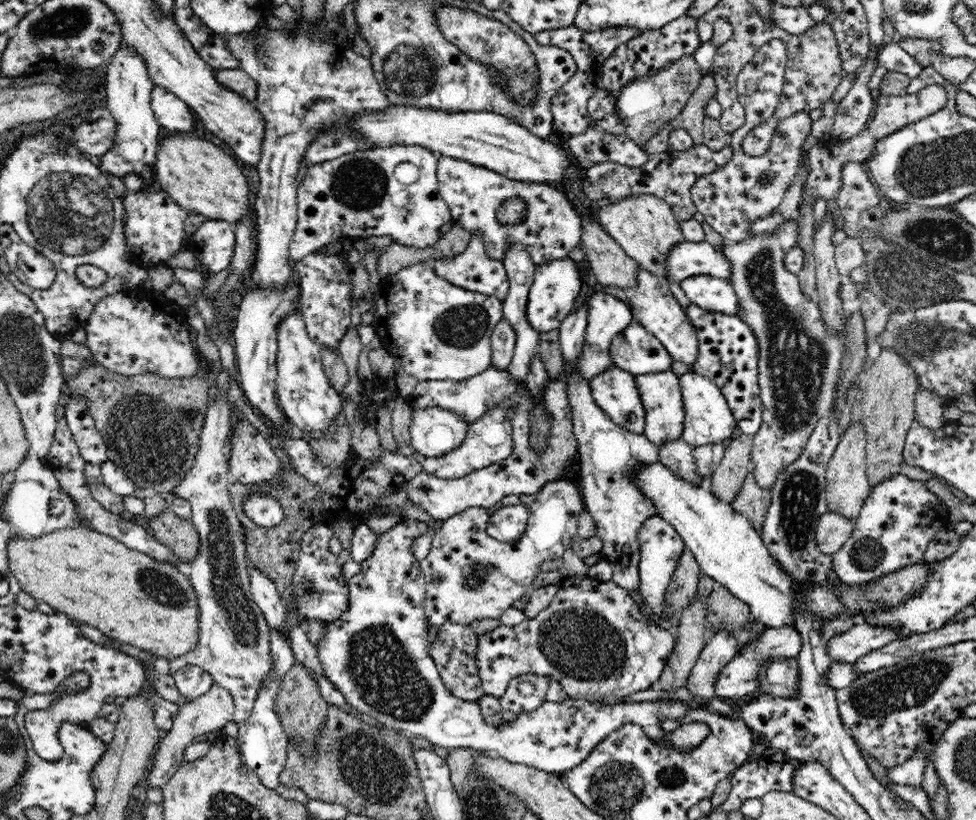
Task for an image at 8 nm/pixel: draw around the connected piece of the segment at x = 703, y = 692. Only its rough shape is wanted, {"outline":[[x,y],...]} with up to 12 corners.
{"outline":[[710,634],[687,678],[691,705],[706,707],[737,652],[736,634]]}

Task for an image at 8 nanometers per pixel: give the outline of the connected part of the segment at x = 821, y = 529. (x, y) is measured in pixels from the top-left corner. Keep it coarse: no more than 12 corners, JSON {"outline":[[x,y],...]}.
{"outline":[[827,512],[819,518],[817,549],[832,556],[855,520]]}

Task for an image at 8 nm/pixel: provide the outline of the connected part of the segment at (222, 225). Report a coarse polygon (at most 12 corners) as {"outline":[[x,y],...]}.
{"outline":[[207,219],[189,248],[200,269],[228,269],[235,225]]}

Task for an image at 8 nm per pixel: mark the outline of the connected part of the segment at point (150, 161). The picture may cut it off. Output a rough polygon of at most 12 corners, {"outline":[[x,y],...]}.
{"outline":[[121,46],[106,65],[111,149],[96,160],[152,192],[160,123],[142,56]]}

